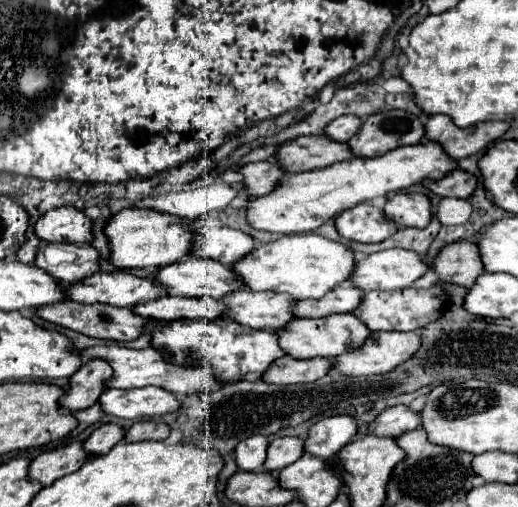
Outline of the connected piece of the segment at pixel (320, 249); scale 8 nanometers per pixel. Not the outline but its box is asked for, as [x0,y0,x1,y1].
[233,234,353,300]

